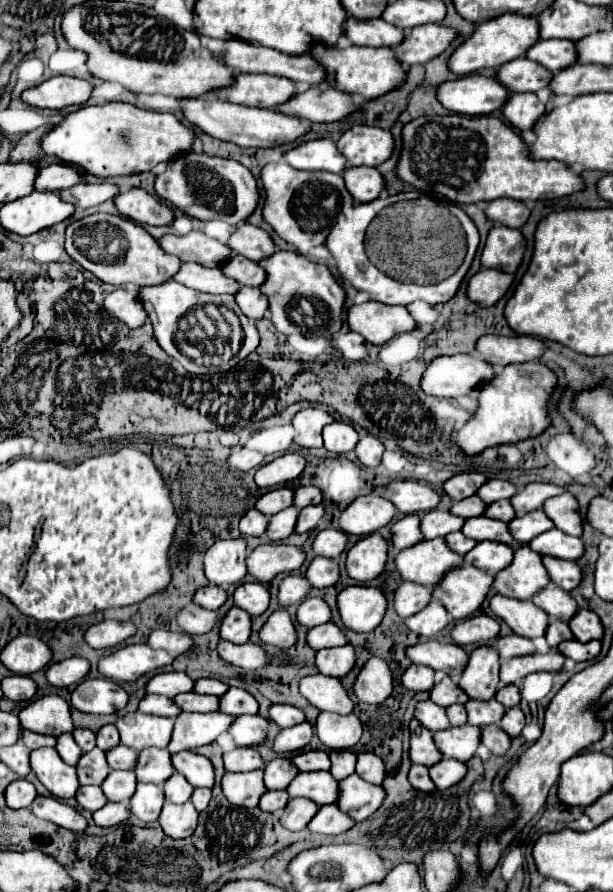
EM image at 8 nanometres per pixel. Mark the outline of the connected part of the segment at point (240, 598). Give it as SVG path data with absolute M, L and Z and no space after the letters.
M244 583L236 589L234 601L238 607L246 609L250 615L262 615L270 605L270 591L262 583Z

